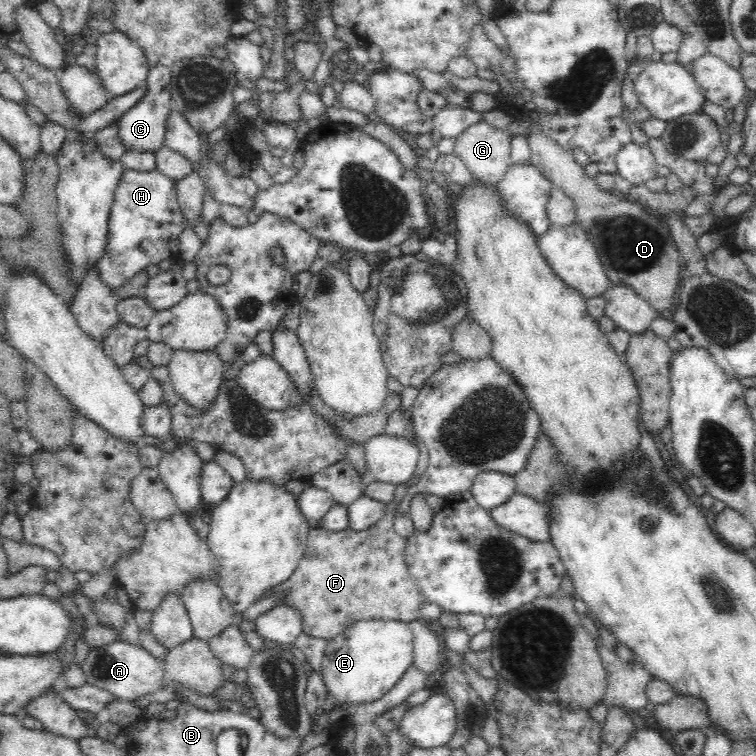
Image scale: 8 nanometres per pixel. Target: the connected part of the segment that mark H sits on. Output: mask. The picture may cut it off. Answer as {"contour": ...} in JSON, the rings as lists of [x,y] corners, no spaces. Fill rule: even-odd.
{"contour":[[[126,169],[120,179],[115,191],[113,204],[108,220],[108,234],[106,234],[106,246],[104,254],[97,260],[100,279],[112,290],[117,290],[133,276],[142,272],[150,264],[160,264],[167,258],[174,259],[179,256],[180,235],[188,227],[186,215],[180,209],[176,191],[174,191],[174,180],[154,170],[140,171]]]}

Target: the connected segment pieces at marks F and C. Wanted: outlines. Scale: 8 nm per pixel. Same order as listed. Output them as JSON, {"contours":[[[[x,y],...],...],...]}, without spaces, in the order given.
{"contours":[[[[394,502],[386,504],[386,516],[378,524],[360,532],[350,527],[340,532],[329,531],[318,525],[310,528],[306,550],[294,572],[284,582],[270,587],[263,598],[279,596],[278,605],[291,606],[300,614],[302,634],[325,642],[337,638],[346,628],[360,620],[390,619],[411,623],[422,618],[420,606],[427,602],[426,595],[418,588],[418,581],[408,571],[408,541],[394,530],[394,507]]],[[[161,64],[149,69],[142,98],[118,118],[118,138],[126,149],[155,153],[163,147],[168,116],[172,112],[170,75],[171,69]]]]}

